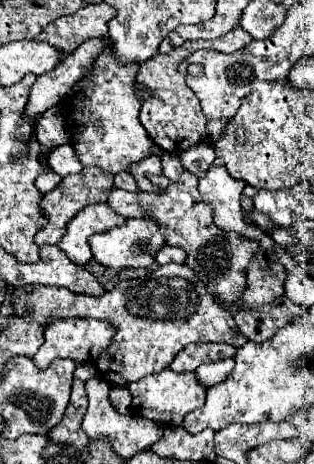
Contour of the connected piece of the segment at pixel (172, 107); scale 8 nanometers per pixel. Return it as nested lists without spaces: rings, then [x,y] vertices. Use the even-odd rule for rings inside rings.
[[[234,28],[228,34],[216,38],[216,40],[192,40],[192,42],[184,42],[180,48],[174,48],[168,54],[158,54],[150,60],[146,60],[138,74],[136,80],[144,86],[148,86],[152,90],[152,98],[142,102],[142,110],[140,110],[140,122],[146,128],[146,132],[150,134],[150,138],[154,140],[154,144],[158,144],[162,150],[166,152],[174,152],[180,154],[192,146],[196,146],[200,140],[204,140],[204,132],[206,132],[206,116],[202,114],[202,106],[200,100],[196,98],[196,94],[186,86],[184,76],[176,70],[176,66],[180,64],[182,58],[186,58],[190,52],[206,48],[206,50],[218,50],[218,52],[236,52],[240,48],[244,48],[248,42],[252,40],[252,36],[248,32],[244,32],[242,28]]]

